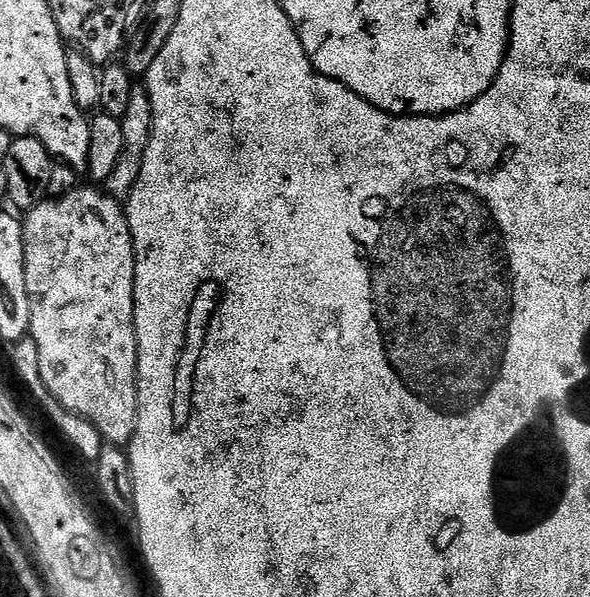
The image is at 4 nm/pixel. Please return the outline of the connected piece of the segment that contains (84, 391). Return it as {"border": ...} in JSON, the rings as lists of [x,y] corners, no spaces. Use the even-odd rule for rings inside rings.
{"border":[[[78,186],[65,197],[44,200],[35,206],[23,220],[23,246],[25,247],[25,281],[29,295],[29,331],[39,350],[39,370],[47,390],[69,412],[82,416],[93,425],[102,441],[125,446],[137,433],[137,335],[133,321],[133,291],[135,290],[135,258],[133,257],[133,235],[129,229],[129,217],[122,201],[97,186]]]}

